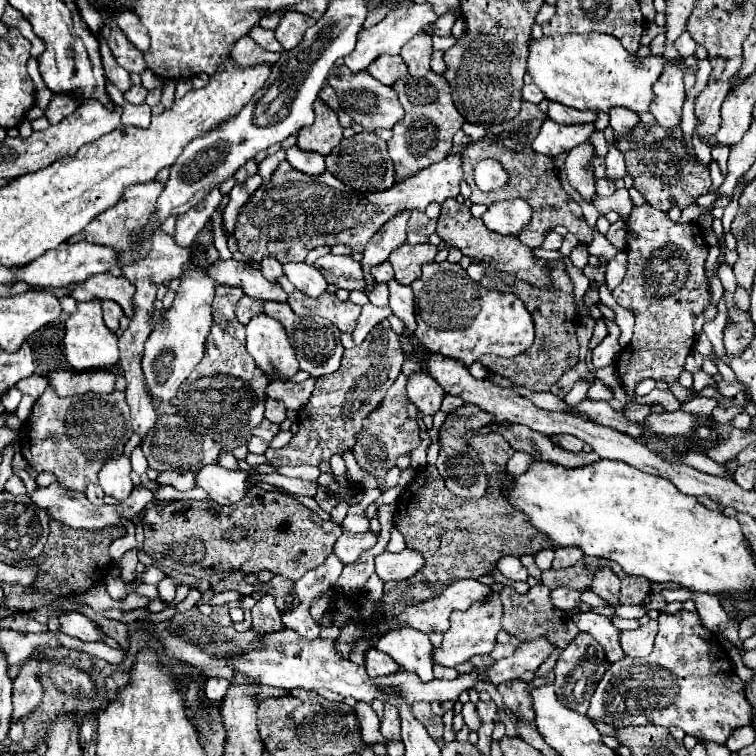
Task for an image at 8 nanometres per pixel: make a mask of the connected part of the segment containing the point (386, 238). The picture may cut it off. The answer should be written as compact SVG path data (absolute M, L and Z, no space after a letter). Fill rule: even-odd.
M402 211L402 213L394 215L368 241L368 247L366 247L364 259L362 259L364 275L368 275L368 291L364 291L364 293L370 293L372 287L374 287L374 279L370 275L370 267L386 261L388 255L390 255L390 251L394 251L396 247L400 247L406 241L406 225L408 225L408 219L410 219L410 211Z

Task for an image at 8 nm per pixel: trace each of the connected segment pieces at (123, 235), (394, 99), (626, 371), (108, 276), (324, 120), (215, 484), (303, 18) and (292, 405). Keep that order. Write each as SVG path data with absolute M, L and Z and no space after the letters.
M152 181L152 183L142 183L142 185L132 185L124 189L124 195L120 197L120 201L110 207L108 211L96 215L96 219L92 219L92 223L88 223L88 227L84 227L84 231L80 231L80 235L74 235L72 239L68 239L70 243L76 241L90 241L90 243L102 243L102 245L110 245L116 247L116 251L126 251L132 245L132 239L136 239L136 235L140 235L140 231L144 229L144 223L148 223L148 215L152 215L152 209L156 209L156 199L160 197L160 191L164 183Z
M340 65L332 69L332 75L328 77L328 85L332 85L332 89L336 91L340 99L340 107L352 117L354 123L362 125L366 131L392 129L398 121L404 119L404 107L400 105L396 91L388 85L382 85L370 73L352 75L352 71L348 71L346 65Z
M644 205L634 207L628 227L638 237L628 237L628 271L612 295L636 317L634 337L626 347L628 357L620 357L616 363L620 383L632 395L634 387L648 377L664 383L678 381L684 359L694 347L694 319L704 313L710 295L704 279L708 245L698 223L678 225L664 211Z
M100 273L100 275L88 277L84 283L74 285L70 295L76 301L88 301L94 297L100 301L110 299L110 301L116 301L128 317L134 315L134 309L132 309L134 287L132 287L132 283L124 277L114 277L112 273Z
M320 99L314 103L316 121L310 127L304 127L298 133L298 147L302 151L316 151L328 155L342 141L342 127L336 113L330 107L324 107Z
M208 465L196 473L196 485L202 487L212 501L220 505L234 505L246 495L246 477L248 473L242 471L228 471L220 465Z
M288 11L288 13L284 13L284 17L276 29L276 39L282 43L284 51L290 51L302 41L306 29L312 27L314 23L316 21L308 15L302 15L298 11Z
M306 379L302 383L294 383L294 381L270 381L268 389L266 389L266 397L274 397L280 399L282 403L286 403L288 409L300 409L304 403L308 403L310 395L314 391L314 379Z

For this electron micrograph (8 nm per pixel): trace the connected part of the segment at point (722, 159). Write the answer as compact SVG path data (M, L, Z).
M716 145L716 147L711 147L712 159L718 162L723 178L727 175L727 161L730 153L730 147L722 145Z

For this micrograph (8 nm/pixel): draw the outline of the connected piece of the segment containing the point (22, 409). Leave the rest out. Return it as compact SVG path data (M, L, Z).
M24 394L21 402L19 403L16 411L14 412L14 414L23 422L26 421L26 419L28 419L32 408L34 406L35 403L35 399L33 397L31 397L30 395L26 395Z

